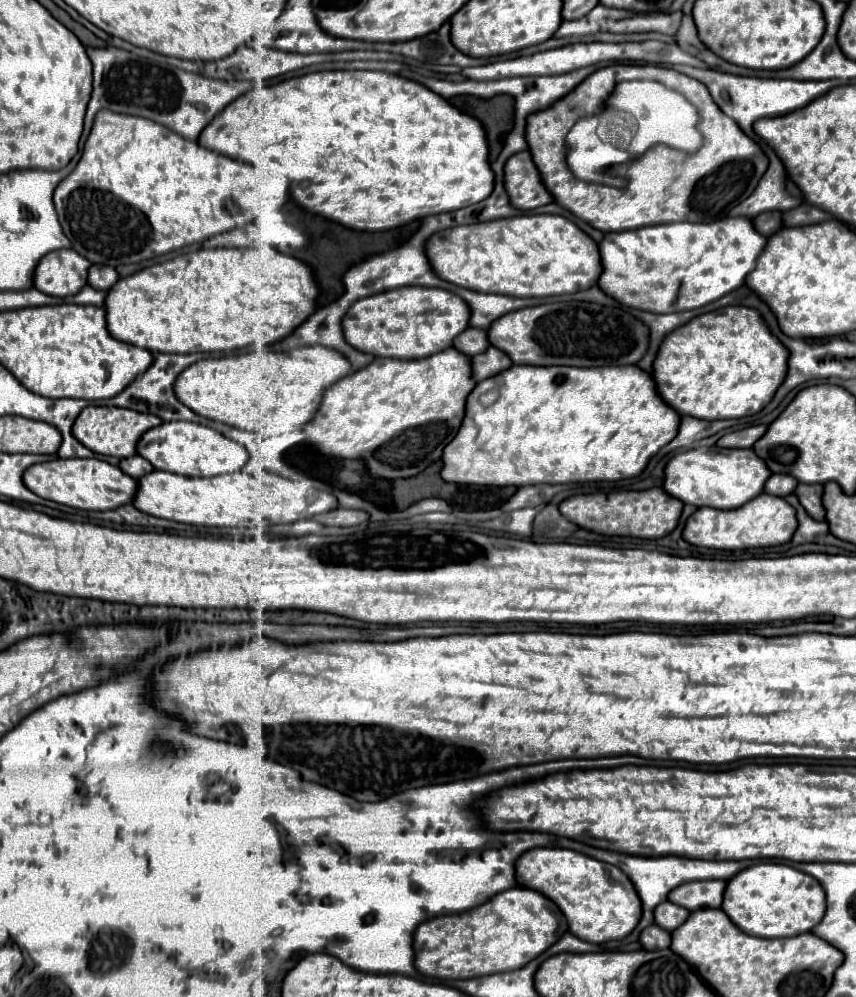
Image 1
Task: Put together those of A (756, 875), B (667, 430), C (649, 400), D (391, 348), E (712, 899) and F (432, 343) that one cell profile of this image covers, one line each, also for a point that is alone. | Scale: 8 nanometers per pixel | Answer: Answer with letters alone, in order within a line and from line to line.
A
B C
D F
E

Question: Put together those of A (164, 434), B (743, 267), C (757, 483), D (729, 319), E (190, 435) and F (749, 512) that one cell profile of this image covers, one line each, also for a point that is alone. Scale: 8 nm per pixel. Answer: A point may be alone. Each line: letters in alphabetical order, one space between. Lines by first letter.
A E
B
C
D
F

